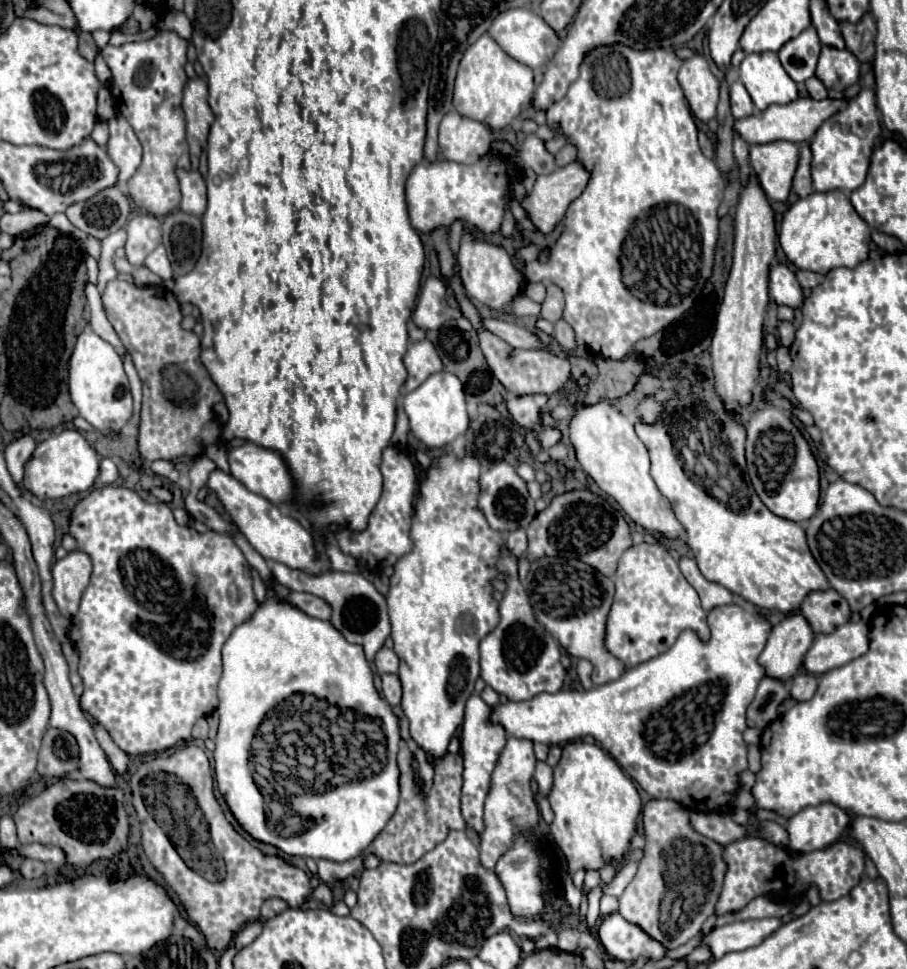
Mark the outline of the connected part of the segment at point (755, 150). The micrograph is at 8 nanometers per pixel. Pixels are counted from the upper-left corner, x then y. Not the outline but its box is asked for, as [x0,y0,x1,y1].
[749,141,799,203]

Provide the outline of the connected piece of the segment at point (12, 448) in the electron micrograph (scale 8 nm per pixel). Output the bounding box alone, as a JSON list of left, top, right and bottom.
[5,435,35,493]

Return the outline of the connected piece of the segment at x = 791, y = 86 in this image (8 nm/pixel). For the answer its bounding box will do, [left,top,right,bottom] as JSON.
[739,53,797,111]

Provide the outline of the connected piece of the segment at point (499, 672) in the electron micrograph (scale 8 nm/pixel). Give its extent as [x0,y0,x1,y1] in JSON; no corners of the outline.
[481,547,567,701]

